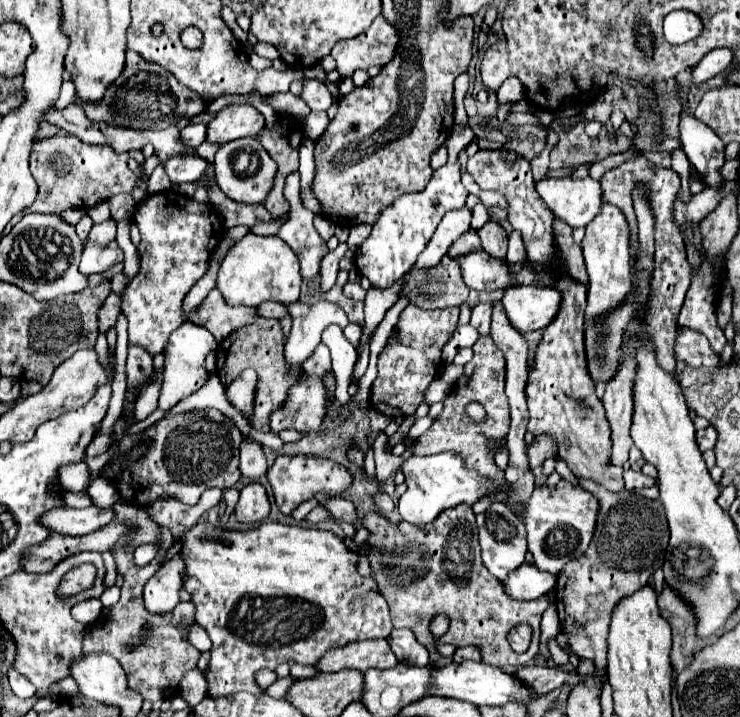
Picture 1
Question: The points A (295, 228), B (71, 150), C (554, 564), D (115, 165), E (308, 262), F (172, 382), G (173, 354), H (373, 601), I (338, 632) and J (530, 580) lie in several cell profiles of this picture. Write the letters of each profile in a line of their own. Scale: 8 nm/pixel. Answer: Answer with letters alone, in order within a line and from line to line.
A E
B D
C
F G
H I
J

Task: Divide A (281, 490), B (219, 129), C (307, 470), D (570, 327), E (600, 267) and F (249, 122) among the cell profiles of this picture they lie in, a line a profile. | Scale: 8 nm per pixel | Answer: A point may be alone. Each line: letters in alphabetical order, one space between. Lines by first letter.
A C
B F
D
E

